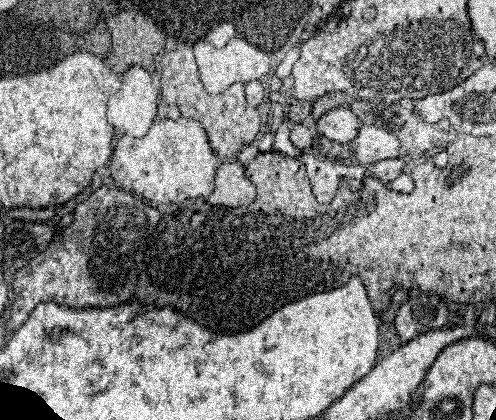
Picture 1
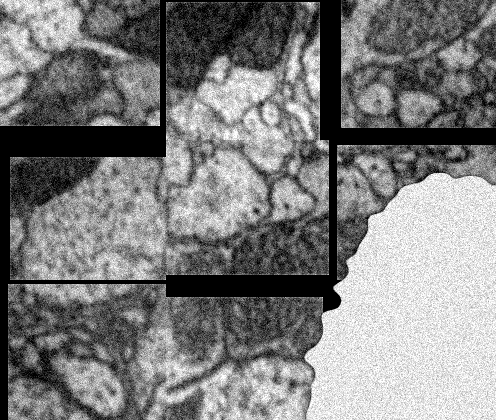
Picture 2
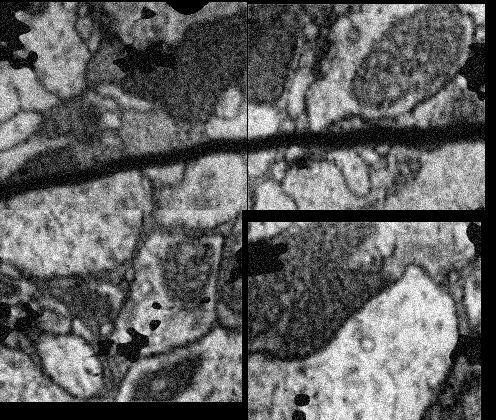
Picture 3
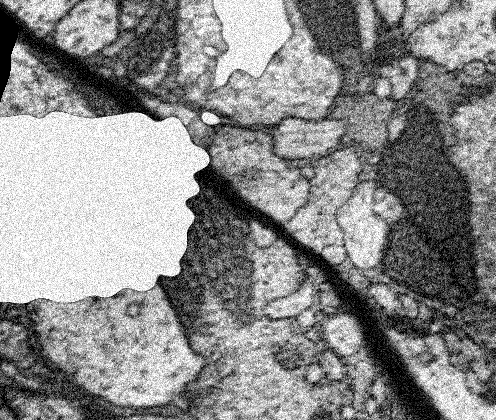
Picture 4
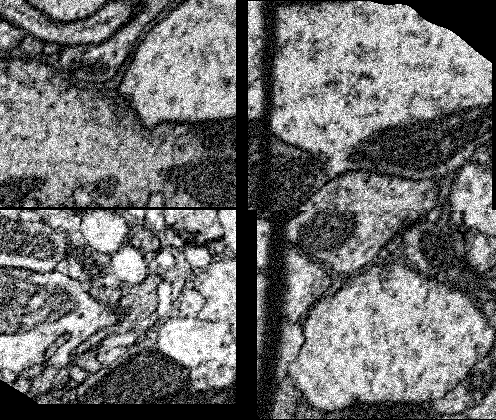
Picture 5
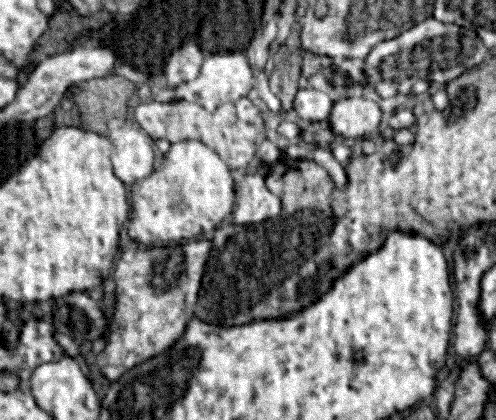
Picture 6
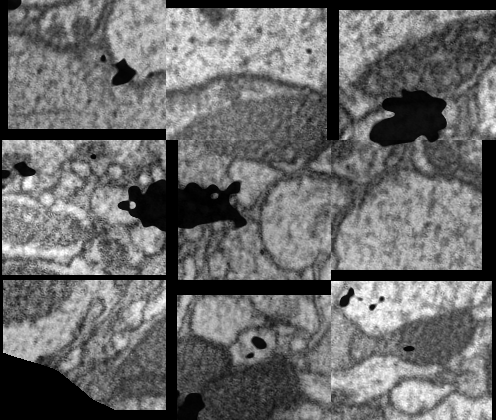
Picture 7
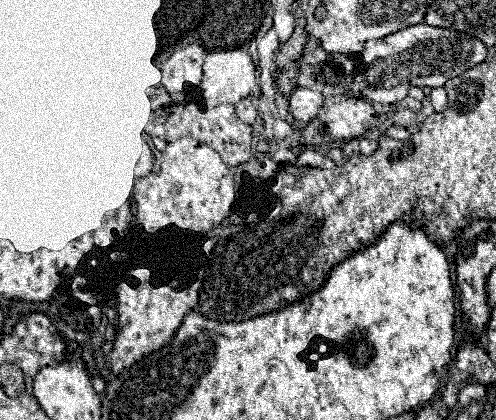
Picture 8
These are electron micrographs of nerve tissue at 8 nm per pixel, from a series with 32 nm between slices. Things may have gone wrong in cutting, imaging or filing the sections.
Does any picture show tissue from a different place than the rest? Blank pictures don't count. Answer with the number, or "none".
none

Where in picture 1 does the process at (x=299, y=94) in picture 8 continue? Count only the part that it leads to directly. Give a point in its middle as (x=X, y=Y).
(x=341, y=125)

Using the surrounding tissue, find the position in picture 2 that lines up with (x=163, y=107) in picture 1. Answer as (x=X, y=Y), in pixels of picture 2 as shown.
(x=197, y=149)

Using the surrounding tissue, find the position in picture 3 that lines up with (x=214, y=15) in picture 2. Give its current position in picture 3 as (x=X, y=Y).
(x=227, y=46)

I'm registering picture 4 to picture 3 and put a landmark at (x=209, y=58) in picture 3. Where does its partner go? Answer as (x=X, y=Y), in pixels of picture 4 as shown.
(x=431, y=193)

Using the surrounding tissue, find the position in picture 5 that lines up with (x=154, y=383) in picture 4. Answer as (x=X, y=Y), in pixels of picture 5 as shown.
(x=154, y=72)

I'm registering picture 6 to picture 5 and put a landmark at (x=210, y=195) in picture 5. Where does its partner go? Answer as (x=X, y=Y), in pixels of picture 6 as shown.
(x=299, y=220)

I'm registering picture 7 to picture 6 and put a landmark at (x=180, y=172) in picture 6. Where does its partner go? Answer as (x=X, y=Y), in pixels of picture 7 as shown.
(x=304, y=241)

